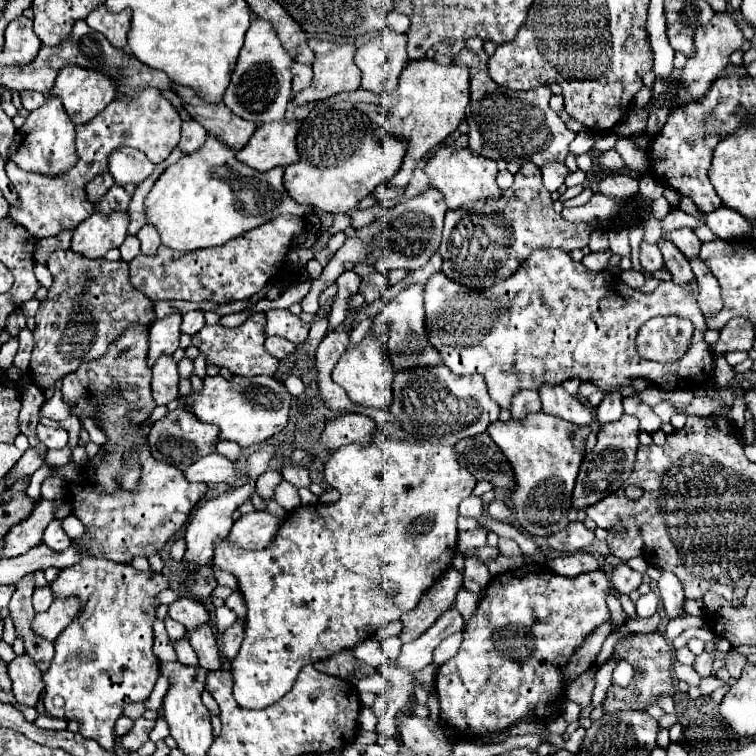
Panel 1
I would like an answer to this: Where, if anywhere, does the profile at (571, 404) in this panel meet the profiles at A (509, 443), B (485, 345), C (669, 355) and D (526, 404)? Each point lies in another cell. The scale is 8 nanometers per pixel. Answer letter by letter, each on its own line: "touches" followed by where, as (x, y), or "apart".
A: touches (565, 420)
B: touches (548, 385)
C: apart
D: touches (540, 400)

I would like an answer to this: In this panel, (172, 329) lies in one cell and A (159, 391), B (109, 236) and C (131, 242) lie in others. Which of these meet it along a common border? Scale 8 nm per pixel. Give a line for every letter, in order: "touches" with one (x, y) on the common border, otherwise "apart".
A: touches (159, 357)
B: apart
C: apart

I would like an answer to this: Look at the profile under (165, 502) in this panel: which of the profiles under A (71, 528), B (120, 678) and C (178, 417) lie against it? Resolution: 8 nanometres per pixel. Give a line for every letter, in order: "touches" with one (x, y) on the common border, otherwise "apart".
A: touches (83, 524)
B: touches (110, 559)
C: touches (160, 460)

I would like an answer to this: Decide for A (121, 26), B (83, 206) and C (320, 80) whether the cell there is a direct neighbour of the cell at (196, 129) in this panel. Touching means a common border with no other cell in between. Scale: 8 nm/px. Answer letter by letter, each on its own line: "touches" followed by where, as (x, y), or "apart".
A: apart
B: touches (179, 134)
C: apart

